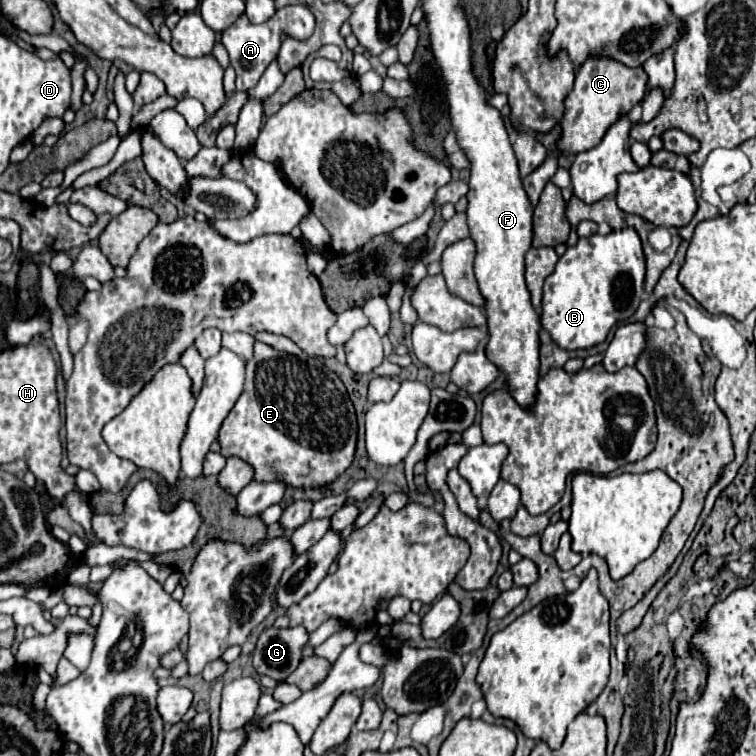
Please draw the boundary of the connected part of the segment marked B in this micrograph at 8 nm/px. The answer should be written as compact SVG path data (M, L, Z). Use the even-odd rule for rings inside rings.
M632 227L612 231L608 235L594 233L590 237L580 237L574 247L568 247L560 257L554 273L544 283L546 307L542 307L542 327L562 349L588 349L602 343L616 323L622 323L634 315L644 291L646 261L640 235Z

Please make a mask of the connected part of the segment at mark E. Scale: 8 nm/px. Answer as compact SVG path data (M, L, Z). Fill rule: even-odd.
M254 341L252 359L246 361L244 391L224 419L218 441L224 457L236 455L252 465L256 481L280 479L292 487L324 487L352 463L356 415L344 383L320 357L300 361Z

